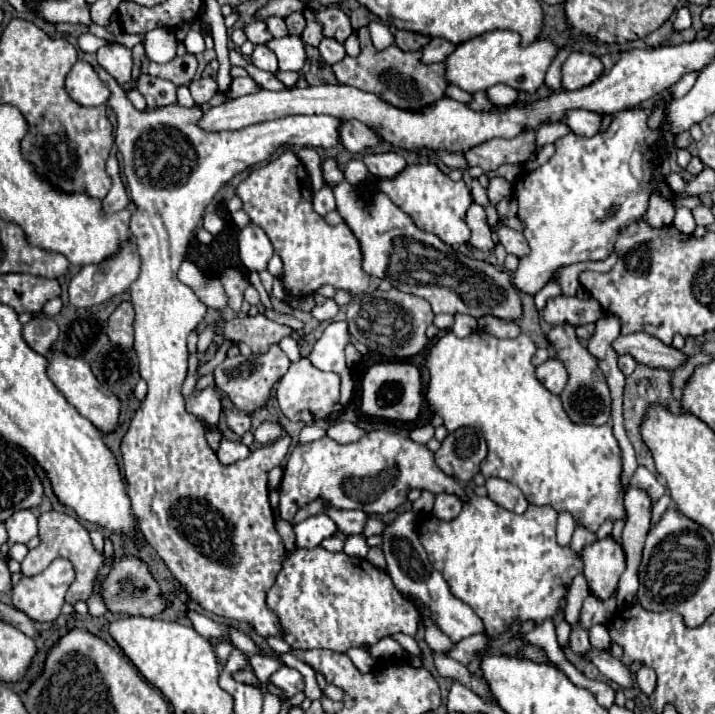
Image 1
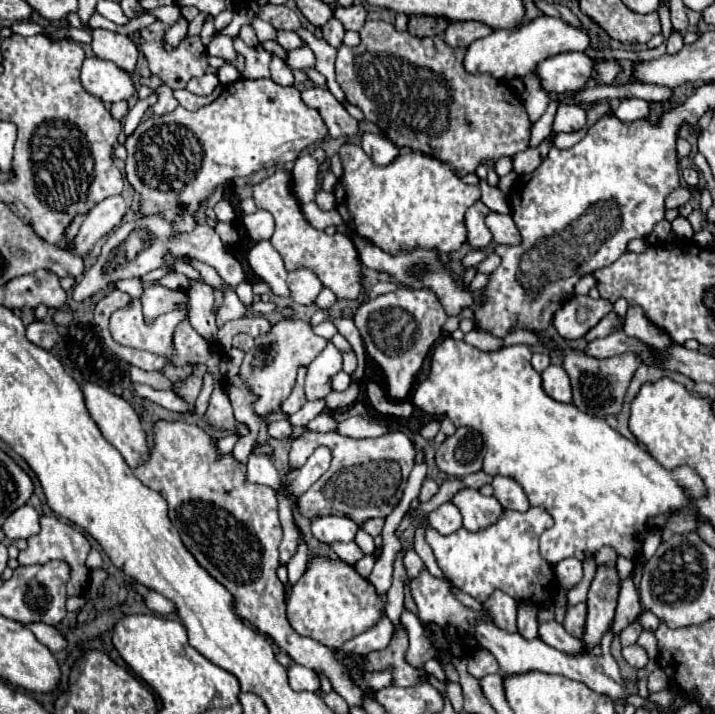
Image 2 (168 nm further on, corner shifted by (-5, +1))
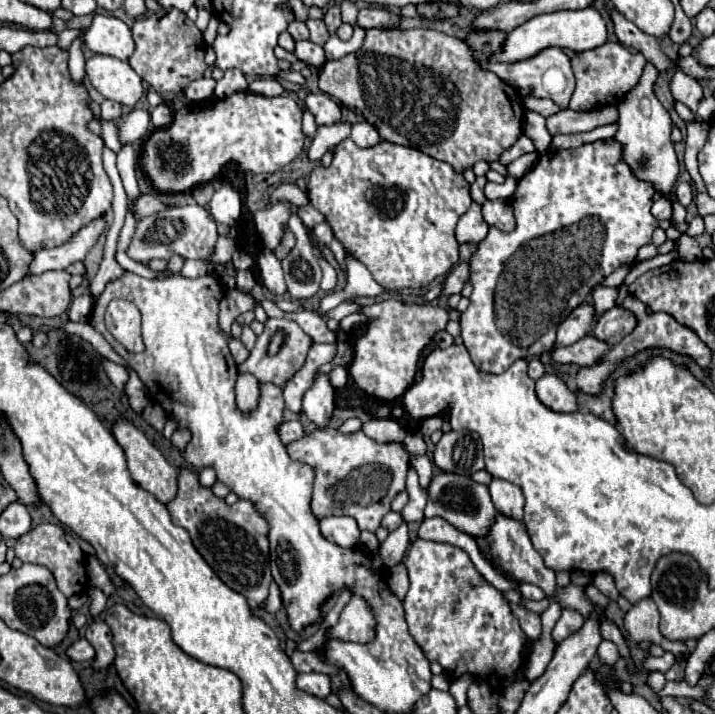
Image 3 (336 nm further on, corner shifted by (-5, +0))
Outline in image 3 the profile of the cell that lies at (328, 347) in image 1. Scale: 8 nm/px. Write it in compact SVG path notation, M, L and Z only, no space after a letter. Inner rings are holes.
M315 373L311 387L303 395L303 413L317 425L325 427L335 407L335 391L329 373Z

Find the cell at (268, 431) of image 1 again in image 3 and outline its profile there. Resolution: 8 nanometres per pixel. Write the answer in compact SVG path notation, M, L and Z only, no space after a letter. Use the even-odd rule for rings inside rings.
M283 421L281 425L279 425L279 437L281 437L281 441L285 443L285 445L289 445L291 441L295 441L295 439L301 439L305 433L303 433L303 427L301 427L301 423L299 421Z

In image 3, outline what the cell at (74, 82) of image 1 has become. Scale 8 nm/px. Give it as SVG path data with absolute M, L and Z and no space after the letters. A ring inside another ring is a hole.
M93 55L85 61L85 73L91 85L105 99L133 107L143 95L141 77L127 61L119 61L109 55Z

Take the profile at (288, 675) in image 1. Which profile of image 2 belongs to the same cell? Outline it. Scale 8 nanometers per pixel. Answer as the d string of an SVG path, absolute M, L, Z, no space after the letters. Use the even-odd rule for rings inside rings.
M293 664L289 668L289 684L291 684L293 690L319 692L321 680L319 680L319 674L315 670L305 668L305 666L299 666L299 664Z

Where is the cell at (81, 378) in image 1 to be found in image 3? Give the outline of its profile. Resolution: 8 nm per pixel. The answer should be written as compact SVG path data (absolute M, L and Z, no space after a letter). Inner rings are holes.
M121 417L113 423L111 431L113 431L115 441L121 445L123 453L127 457L127 465L129 465L129 473L131 473L133 481L137 485L141 485L143 489L147 489L149 493L153 493L161 503L169 503L177 493L177 469L167 463L167 459L161 455L161 451L131 421Z

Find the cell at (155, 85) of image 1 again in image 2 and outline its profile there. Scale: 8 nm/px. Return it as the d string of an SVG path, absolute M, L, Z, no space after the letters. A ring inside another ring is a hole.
M159 86L157 90L155 90L157 94L159 94L159 100L157 100L157 104L153 106L153 114L155 116L163 116L163 114L169 114L169 112L173 112L175 108L177 108L177 100L173 98L173 90L169 88L169 86Z

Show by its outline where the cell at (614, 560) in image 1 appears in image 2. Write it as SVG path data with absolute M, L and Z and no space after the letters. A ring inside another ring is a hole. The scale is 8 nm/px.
M599 566L589 588L587 598L587 622L581 636L585 646L597 646L613 622L619 596L619 578L615 568Z

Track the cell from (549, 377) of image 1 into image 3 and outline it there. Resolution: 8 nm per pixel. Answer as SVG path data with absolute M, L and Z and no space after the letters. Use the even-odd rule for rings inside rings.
M543 375L537 379L537 397L543 405L559 413L577 411L577 397L557 375Z

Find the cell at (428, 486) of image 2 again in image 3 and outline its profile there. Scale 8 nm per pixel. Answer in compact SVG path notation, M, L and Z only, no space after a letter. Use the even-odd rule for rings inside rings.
M421 455L421 457L413 457L411 459L411 465L417 469L417 475L419 475L419 485L421 489L427 489L429 483L431 483L431 477L433 477L433 463L429 461L427 455Z

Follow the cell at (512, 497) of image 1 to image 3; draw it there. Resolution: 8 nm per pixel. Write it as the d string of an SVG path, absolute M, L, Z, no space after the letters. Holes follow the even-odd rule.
M493 479L489 483L489 491L491 491L493 505L499 513L519 521L523 519L523 491L517 485L505 479Z

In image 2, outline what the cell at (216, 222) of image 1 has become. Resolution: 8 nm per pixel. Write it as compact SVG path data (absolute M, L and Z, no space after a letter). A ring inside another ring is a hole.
M227 200L217 202L213 210L215 210L215 216L219 222L233 222L233 218L235 218L235 210L233 210L231 202L227 202Z

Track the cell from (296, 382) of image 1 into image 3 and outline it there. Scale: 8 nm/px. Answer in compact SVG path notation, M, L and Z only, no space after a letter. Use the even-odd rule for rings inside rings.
M335 367L331 371L331 379L333 379L335 389L343 389L347 385L347 381L349 381L349 371L343 369L343 367Z

